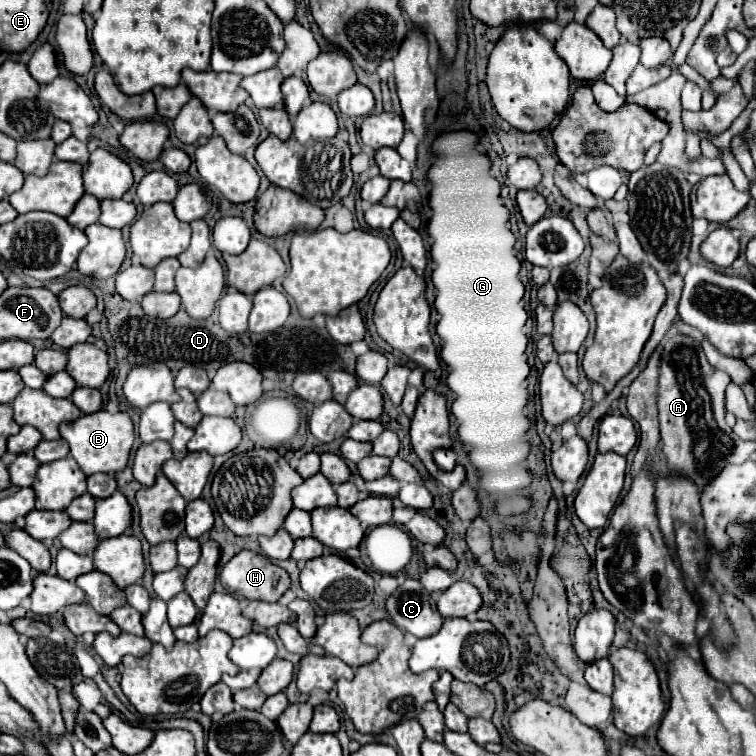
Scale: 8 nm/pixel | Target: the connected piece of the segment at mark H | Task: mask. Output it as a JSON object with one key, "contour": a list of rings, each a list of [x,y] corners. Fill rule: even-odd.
{"contour":[[[252,550],[238,552],[220,572],[220,582],[232,596],[246,600],[278,602],[290,588],[290,576],[284,568],[272,564],[266,556]]]}

